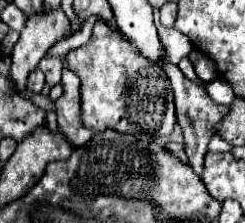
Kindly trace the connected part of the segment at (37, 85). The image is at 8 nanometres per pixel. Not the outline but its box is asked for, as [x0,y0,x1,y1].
[27,69,45,93]

